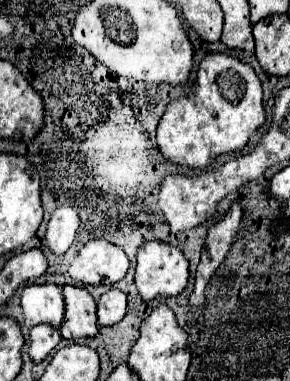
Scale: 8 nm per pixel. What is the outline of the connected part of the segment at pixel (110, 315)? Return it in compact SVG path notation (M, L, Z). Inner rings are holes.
M108 290L98 300L98 324L114 326L126 314L126 294L120 290Z

